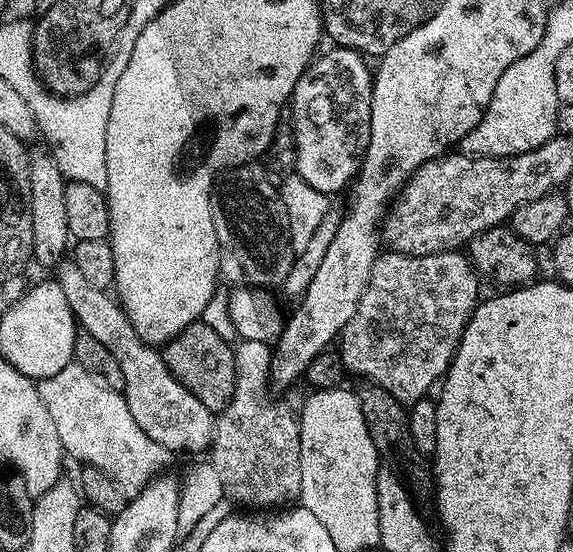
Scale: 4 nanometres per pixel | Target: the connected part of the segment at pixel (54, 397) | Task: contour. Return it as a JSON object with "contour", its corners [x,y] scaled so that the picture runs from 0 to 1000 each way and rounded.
{"contour":[[[131,656],[101,670],[101,678],[68,690],[66,701],[73,736],[80,736],[80,745],[87,748],[87,757],[94,764],[94,779],[101,779],[105,810],[119,826],[122,822],[129,832],[141,833],[138,837],[141,842],[169,848],[192,859],[192,866],[206,873],[211,888],[225,895],[248,889],[258,879],[260,870],[274,861],[277,848],[272,846],[279,841],[277,826],[288,824],[290,813],[276,801],[269,801],[269,793],[262,793],[262,786],[255,786],[255,779],[248,779],[241,764],[234,764],[234,750],[227,750],[227,736],[220,736],[215,710],[183,703],[169,681],[143,670],[143,663]]]}

